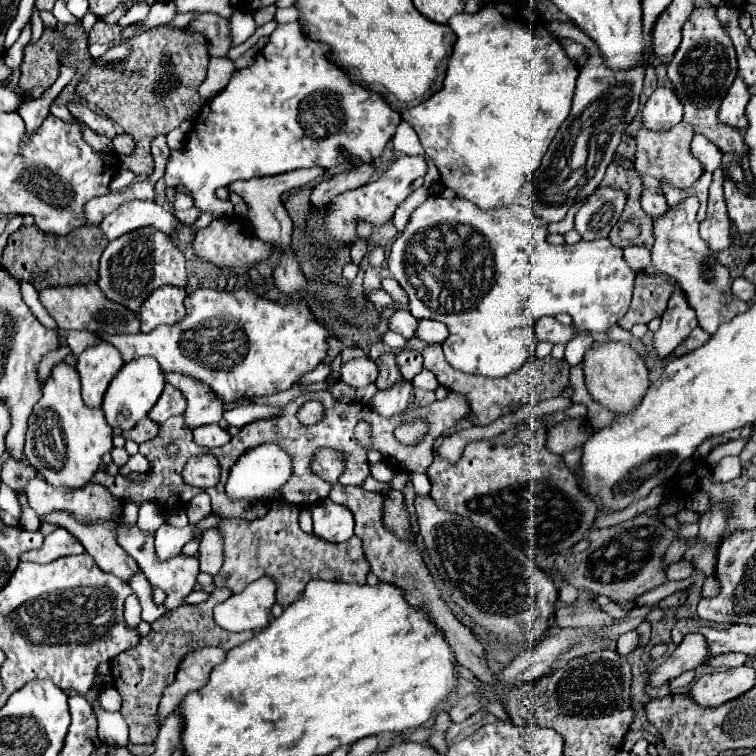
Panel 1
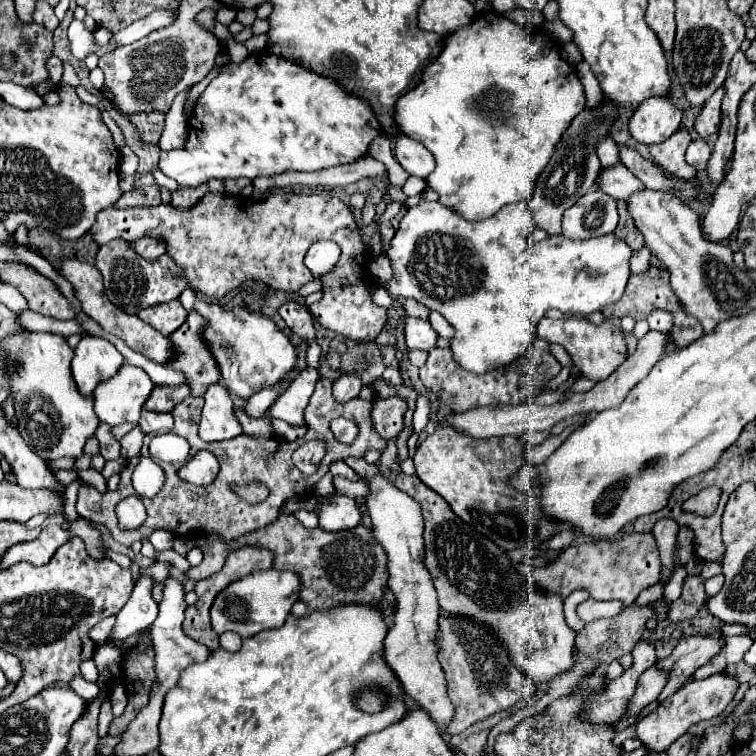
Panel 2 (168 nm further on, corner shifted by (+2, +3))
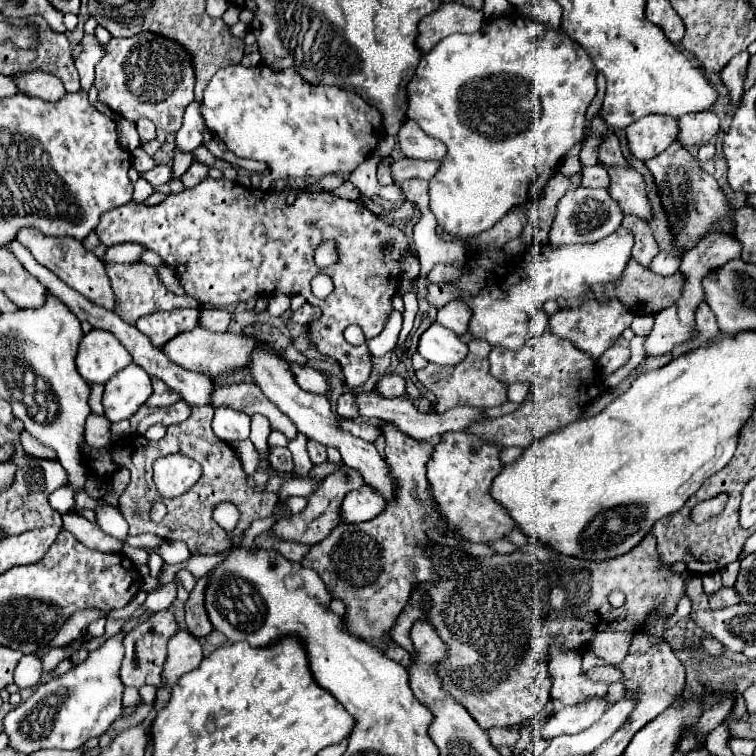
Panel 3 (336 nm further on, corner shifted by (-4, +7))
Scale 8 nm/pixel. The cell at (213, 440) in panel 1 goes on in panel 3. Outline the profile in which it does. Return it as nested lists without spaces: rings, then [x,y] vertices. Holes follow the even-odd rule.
[[[217,407],[211,427],[221,441],[235,441],[235,439],[243,441],[249,439],[249,423],[251,423],[249,415],[227,407]]]

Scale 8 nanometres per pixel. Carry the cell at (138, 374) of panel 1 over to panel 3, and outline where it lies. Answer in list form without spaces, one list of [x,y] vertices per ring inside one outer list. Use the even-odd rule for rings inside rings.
[[[132,362],[129,367],[119,371],[113,379],[109,379],[109,383],[105,383],[105,393],[103,393],[105,417],[111,423],[129,419],[147,401],[151,391],[153,389],[149,375],[145,373],[145,369]]]

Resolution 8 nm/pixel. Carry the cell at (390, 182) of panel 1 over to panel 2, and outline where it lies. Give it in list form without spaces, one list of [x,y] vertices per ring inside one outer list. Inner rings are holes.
[[[407,135],[397,139],[395,157],[409,175],[417,175],[417,177],[425,179],[435,169],[433,155],[421,143],[417,143],[415,139],[411,139]]]

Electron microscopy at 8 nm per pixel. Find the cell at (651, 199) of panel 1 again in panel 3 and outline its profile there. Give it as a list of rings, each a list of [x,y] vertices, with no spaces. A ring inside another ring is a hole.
[[[597,163],[593,167],[583,167],[583,179],[581,179],[581,187],[601,187],[605,189],[605,185],[609,185],[609,175],[605,175],[605,165]]]

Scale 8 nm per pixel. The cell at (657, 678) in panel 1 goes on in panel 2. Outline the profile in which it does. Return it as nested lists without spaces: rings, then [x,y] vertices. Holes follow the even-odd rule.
[[[657,665],[645,669],[645,671],[641,673],[639,681],[637,681],[637,691],[635,691],[631,703],[629,703],[629,715],[627,715],[625,719],[621,719],[619,723],[615,723],[615,729],[621,731],[621,729],[625,729],[627,725],[635,723],[637,713],[639,713],[645,705],[649,705],[651,701],[657,699],[657,695],[663,691],[667,679],[669,679],[667,671],[659,669]]]

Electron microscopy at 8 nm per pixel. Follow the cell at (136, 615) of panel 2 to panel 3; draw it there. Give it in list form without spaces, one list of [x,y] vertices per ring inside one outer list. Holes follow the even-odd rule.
[[[151,611],[143,613],[137,621],[125,625],[121,633],[109,637],[99,649],[91,651],[85,661],[77,663],[71,671],[63,675],[55,675],[53,679],[41,683],[37,691],[19,707],[15,707],[5,717],[5,733],[9,735],[9,747],[17,747],[17,751],[31,755],[39,749],[79,749],[87,739],[101,737],[113,721],[117,721],[123,713],[123,683],[119,679],[121,667],[121,635],[147,619]]]

